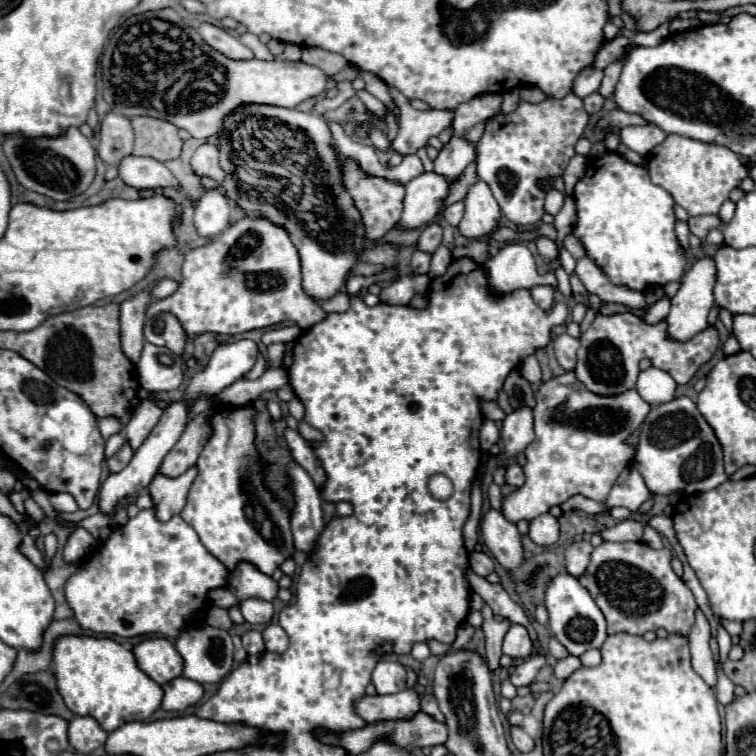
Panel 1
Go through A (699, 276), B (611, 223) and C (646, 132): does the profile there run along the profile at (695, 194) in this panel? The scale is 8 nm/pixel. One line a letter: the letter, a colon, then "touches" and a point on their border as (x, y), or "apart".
A: apart
B: touches (658, 185)
C: touches (656, 145)

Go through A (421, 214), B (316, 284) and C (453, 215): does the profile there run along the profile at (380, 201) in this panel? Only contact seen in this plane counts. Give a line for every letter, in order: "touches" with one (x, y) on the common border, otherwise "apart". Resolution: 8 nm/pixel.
A: touches (402, 208)
B: touches (353, 200)
C: apart

